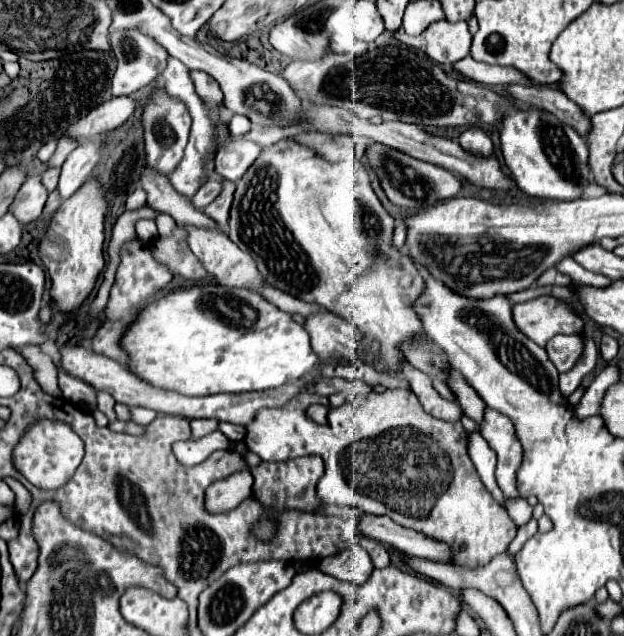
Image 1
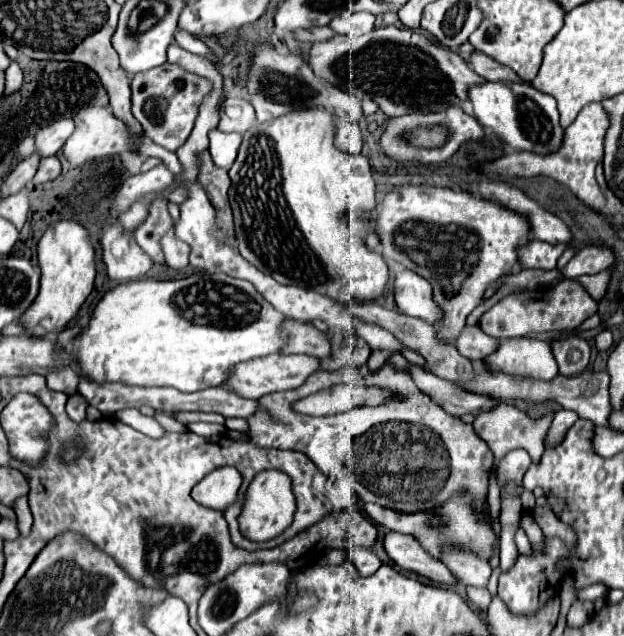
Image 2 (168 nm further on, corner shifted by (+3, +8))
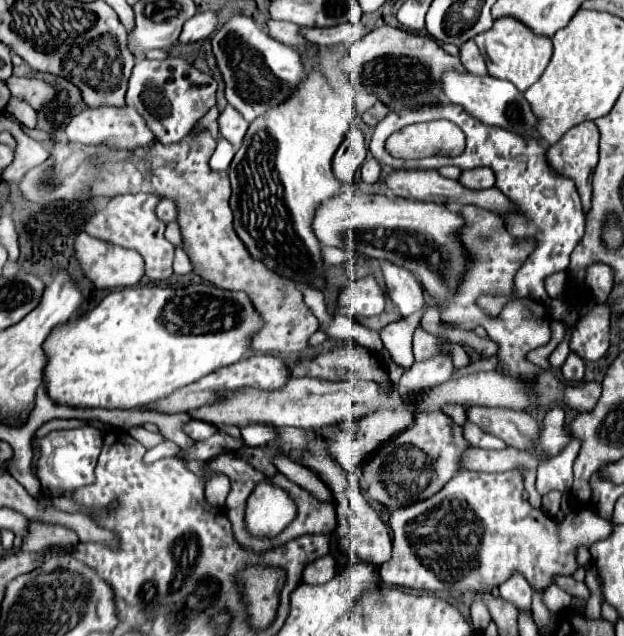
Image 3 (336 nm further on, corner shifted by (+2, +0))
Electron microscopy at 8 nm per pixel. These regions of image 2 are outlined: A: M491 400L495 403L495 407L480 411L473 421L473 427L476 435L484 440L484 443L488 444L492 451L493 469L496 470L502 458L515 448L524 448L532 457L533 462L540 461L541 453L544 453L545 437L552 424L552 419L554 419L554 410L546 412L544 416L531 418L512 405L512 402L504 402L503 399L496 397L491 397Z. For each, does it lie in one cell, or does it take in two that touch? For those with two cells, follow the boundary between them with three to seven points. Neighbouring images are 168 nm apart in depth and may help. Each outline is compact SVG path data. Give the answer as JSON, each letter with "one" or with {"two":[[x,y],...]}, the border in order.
{"A":"one"}

